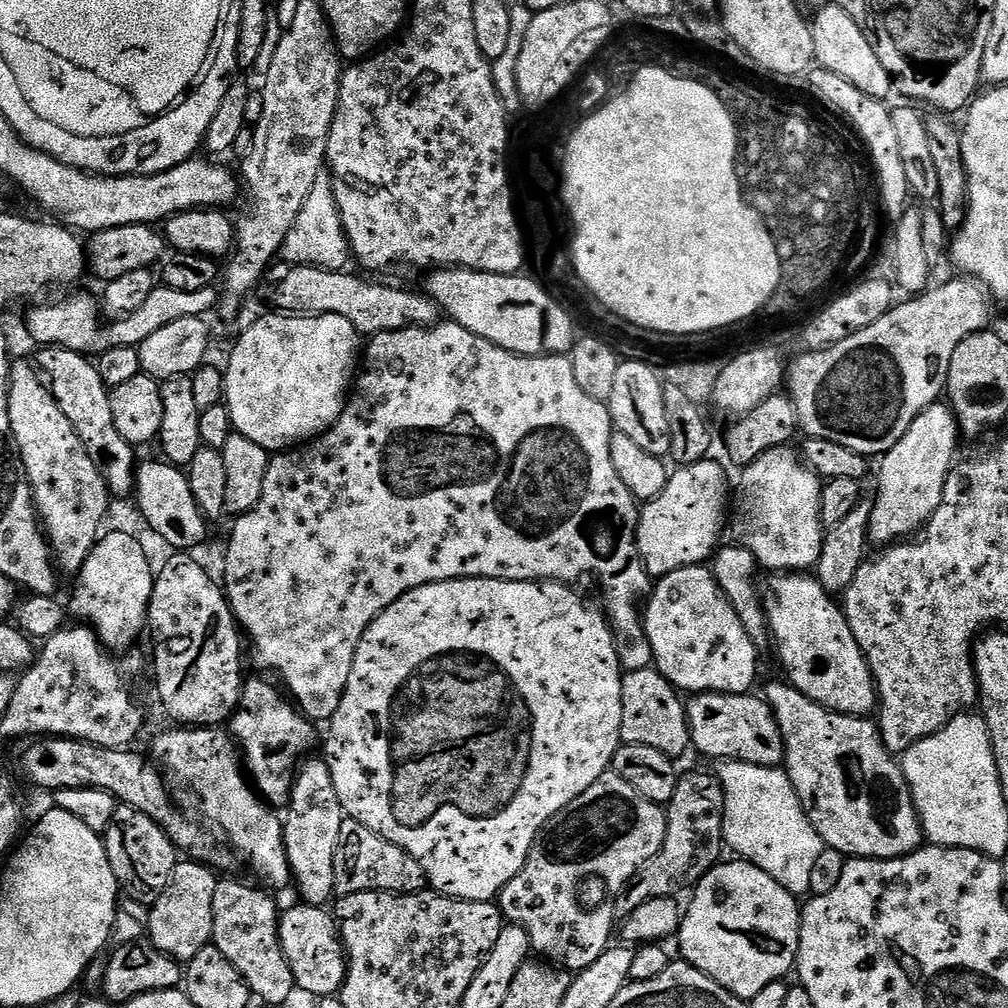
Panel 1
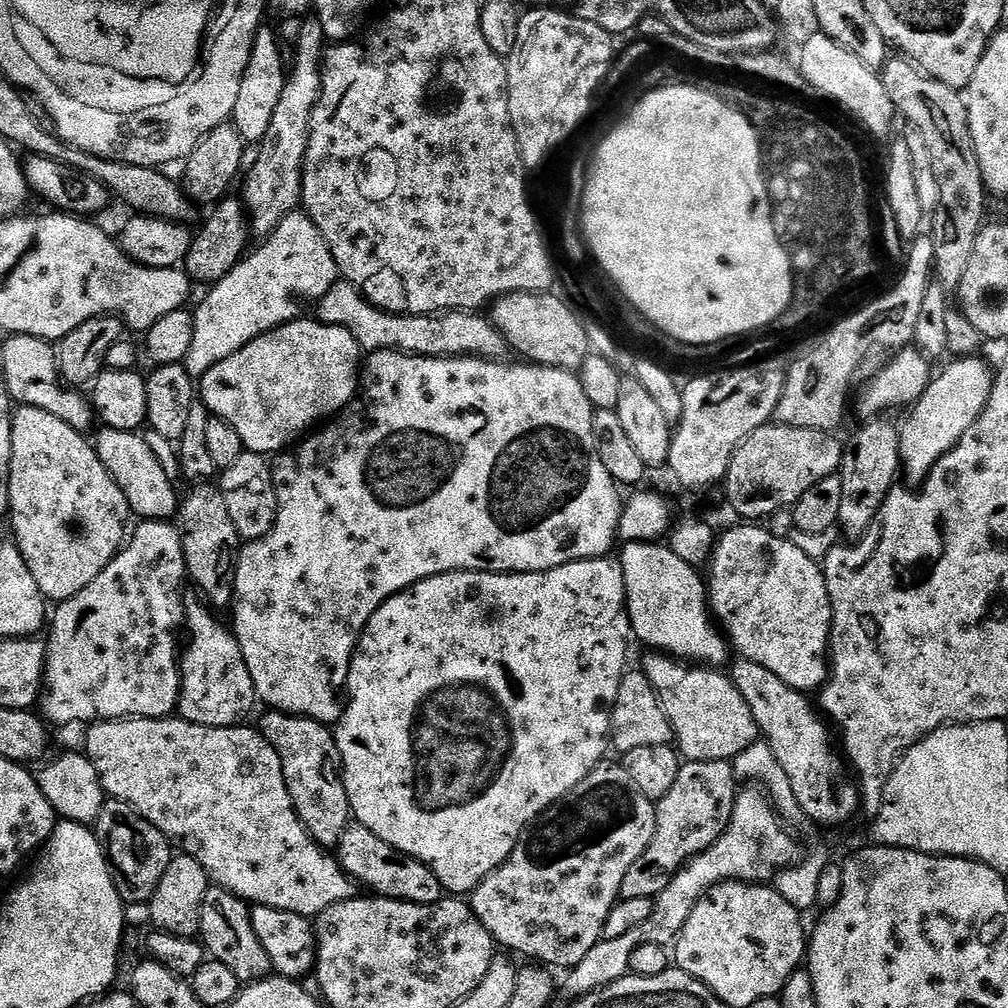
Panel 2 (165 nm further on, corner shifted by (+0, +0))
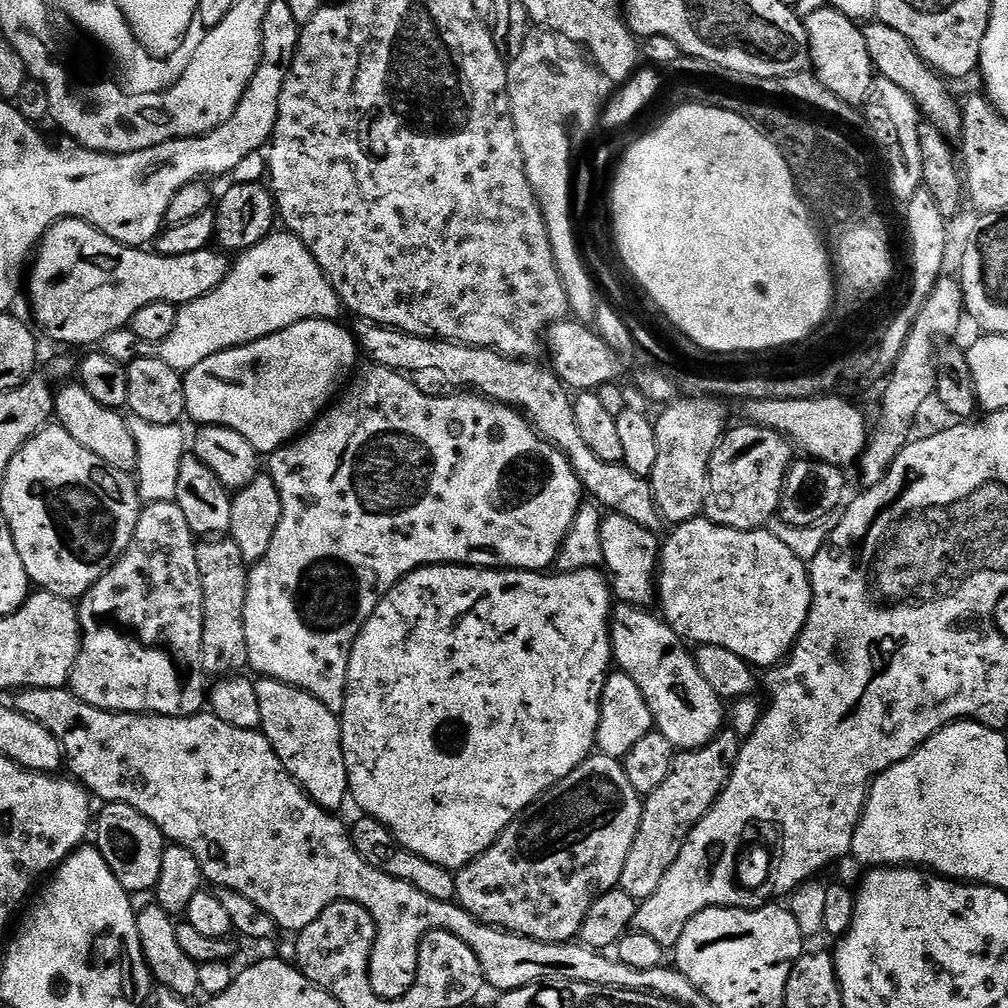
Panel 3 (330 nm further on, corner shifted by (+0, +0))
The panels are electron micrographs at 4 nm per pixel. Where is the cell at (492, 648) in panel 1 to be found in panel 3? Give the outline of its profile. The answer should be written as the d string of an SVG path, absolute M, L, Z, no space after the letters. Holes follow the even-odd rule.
M436 564L436 565L434 565L434 566L433 566L433 568L420 568L420 569L418 569L418 570L417 570L417 572L412 572L412 573L411 573L411 574L410 574L410 575L408 575L408 577L407 577L407 578L405 578L405 579L404 579L404 580L400 580L400 581L398 581L398 582L397 582L397 583L396 583L396 584L395 584L395 586L393 586L393 588L391 588L391 589L390 589L390 591L389 591L389 592L388 592L388 593L387 593L387 594L386 594L386 595L385 595L385 596L384 596L384 597L383 597L383 598L382 598L382 602L378 602L378 606L377 606L377 607L376 607L376 609L375 609L375 610L374 610L374 614L373 614L373 615L372 615L372 616L371 616L371 617L370 617L370 618L369 618L369 620L367 620L367 622L365 622L365 623L364 623L364 625L363 625L363 626L362 626L362 630L361 630L361 631L360 631L360 633L359 633L359 634L358 634L358 638L357 638L357 639L356 639L356 641L355 641L355 642L354 642L354 646L353 646L353 647L352 647L352 653L351 653L351 654L350 654L350 670L349 670L349 671L348 671L348 689L347 689L347 690L346 690L346 706L345 706L345 707L344 707L344 710L343 710L343 712L341 712L341 713L339 713L339 717L340 717L340 729L341 729L341 730L342 730L342 750L343 750L343 751L344 751L344 757L345 757L345 758L346 758L346 770L347 770L347 771L348 771L348 791L349 791L349 793L350 793L350 796L351 796L351 799L352 799L352 800L353 800L353 801L354 801L354 800L355 800L355 799L356 799L356 804L357 804L357 806L358 806L358 807L360 807L360 808L361 808L361 809L360 809L360 810L359 810L359 811L360 811L360 812L361 812L361 813L363 813L363 815L365 815L365 816L373 816L373 817L374 817L374 818L375 818L375 819L376 819L376 820L377 820L377 821L378 821L378 822L382 822L382 823L383 823L383 824L384 824L384 825L386 825L386 826L387 826L387 827L388 827L388 829L389 829L389 830L391 830L391 832L392 832L392 833L393 833L393 834L394 834L394 838L395 838L395 839L396 839L396 840L397 840L397 842L399 842L399 843L400 843L400 845L401 845L401 846L403 846L403 848L405 848L405 849L406 849L406 850L410 850L410 851L411 851L411 852L413 852L413 853L414 853L414 854L418 854L418 855L419 855L419 856L421 856L421 857L422 857L422 858L426 858L426 862L434 862L434 863L435 863L435 864L437 864L437 865L438 865L438 866L442 866L442 867L443 867L443 868L450 868L450 869L453 869L453 870L459 870L459 869L462 869L462 868L464 868L464 867L465 867L465 866L466 866L466 865L468 865L468 864L469 864L469 863L470 863L470 862L474 862L474 861L475 861L475 860L477 860L477 858L478 858L478 857L480 857L480 856L481 856L481 855L482 855L482 853L483 853L483 852L484 852L484 851L485 851L485 850L486 850L486 849L488 849L488 847L489 847L489 846L491 846L491 844L492 844L492 843L494 843L494 842L495 842L495 840L497 840L497 838L499 838L499 836L500 836L500 835L502 835L502 833L503 833L503 832L504 832L504 831L505 831L505 830L506 830L506 826L510 826L510 822L514 822L514 818L518 818L518 817L519 817L519 816L521 816L521 815L522 815L522 814L523 814L523 812L525 812L525 811L526 811L526 810L527 810L527 808L528 808L528 807L529 807L529 806L530 806L530 805L531 805L531 804L532 804L532 803L534 803L534 801L535 801L535 800L536 800L536 799L538 799L538 797L540 797L540 795L542 795L542 794L543 794L543 792L547 792L547 791L548 791L548 789L550 789L550 788L552 788L552 787L554 787L554 786L555 786L555 785L556 785L556 784L557 784L557 783L558 783L558 782L562 782L562 778L566 778L566 774L570 774L570 773L571 773L571 772L573 772L573 770L574 770L574 769L575 769L575 768L576 768L576 767L578 767L578 766L579 766L579 765L580 765L580 763L581 763L581 762L583 762L583 761L584 761L584 760L587 760L587 759L588 759L588 757L589 757L589 756L591 756L591 755L593 755L593 752L594 752L594 749L595 749L595 748L596 748L596 735L597 735L597 734L598 734L598 718L599 718L599 717L600 717L600 703L601 703L601 702L602 702L602 690L603 690L603 689L604 689L604 687L605 687L605 686L606 686L606 678L607 678L607 677L608 677L608 673L609 673L609 672L611 672L611 671L613 671L613 668L614 668L614 661L613 661L613 659L612 659L612 626L611 626L611 623L610 623L610 617L611 617L611 614L612 614L612 610L613 610L613 607L614 607L614 593L613 593L613 591L612 591L612 589L611 589L611 587L610 587L610 580L609 580L609 577L608 577L608 576L607 576L607 575L605 575L605 573L604 573L604 572L603 572L603 571L601 571L601 569L600 569L600 568L599 568L599 567L597 567L597 568L588 568L588 569L579 569L579 570L577 570L577 572L563 572L563 571L561 571L561 572L560 572L560 573L559 573L559 574L555 574L555 575L556 575L556 576L548 576L548 575L552 575L552 574L545 574L545 573L544 573L544 572L543 572L543 571L538 571L538 572L521 572L521 571L519 571L519 570L497 570L497 569L495 569L495 568L470 568L470 567L467 567L467 566L465 566L465 565L462 565L462 564Z

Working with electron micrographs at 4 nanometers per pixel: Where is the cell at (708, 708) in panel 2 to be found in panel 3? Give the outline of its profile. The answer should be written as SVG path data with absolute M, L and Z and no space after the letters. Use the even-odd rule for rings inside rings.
M617 603L613 607L610 623L615 667L634 678L638 690L642 690L642 698L646 698L646 706L650 706L655 731L666 734L666 738L670 738L670 742L678 750L706 746L725 727L726 704L718 694L714 694L714 689L706 682L706 678L702 678L695 655L684 649L687 648L685 641L659 615L651 616L648 610L636 608L632 604Z

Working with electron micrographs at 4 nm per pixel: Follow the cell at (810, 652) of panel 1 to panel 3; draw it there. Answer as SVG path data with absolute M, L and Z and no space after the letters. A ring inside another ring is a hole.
M697 518L687 520L685 524L677 524L671 531L668 541L666 539L663 541L658 565L658 604L660 600L658 612L664 623L674 629L681 640L685 642L693 640L693 645L696 646L702 644L706 646L722 646L726 650L738 654L738 658L742 658L756 670L775 668L777 664L784 661L791 652L792 647L796 645L796 639L802 634L812 605L812 583L808 577L809 565L805 560L798 558L798 554L794 554L794 550L790 550L790 546L786 546L786 542L780 541L771 530L747 532L746 530L727 528L721 524L715 524L707 518Z

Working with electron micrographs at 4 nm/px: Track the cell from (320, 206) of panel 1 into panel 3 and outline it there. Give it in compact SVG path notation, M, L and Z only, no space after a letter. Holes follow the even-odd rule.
M287 230L273 231L262 242L253 248L239 253L235 257L236 265L227 269L224 281L210 294L199 296L194 302L183 305L178 311L178 322L174 322L174 330L170 338L158 345L158 355L170 370L187 374L198 366L198 362L206 362L214 354L222 350L237 348L255 340L266 338L275 332L286 330L298 322L307 320L341 319L342 305L334 286L326 278L326 274L318 266L318 262L306 250L304 243Z

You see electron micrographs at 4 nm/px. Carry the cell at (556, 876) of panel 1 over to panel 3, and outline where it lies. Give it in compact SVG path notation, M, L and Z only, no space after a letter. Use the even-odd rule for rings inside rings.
M593 754L581 762L573 772L566 774L566 778L562 778L562 782L558 782L547 792L543 792L521 816L514 818L514 822L510 822L510 826L506 826L502 835L477 860L470 862L455 873L455 903L467 910L474 918L478 918L478 922L501 928L504 932L513 932L519 936L534 938L538 942L546 942L547 944L571 944L579 937L582 922L592 903L602 894L606 894L611 888L619 885L622 878L622 866L626 866L626 854L630 854L630 846L634 846L634 838L638 834L643 809L642 797L636 793L634 786L630 786L630 778L626 778L623 763L609 756Z

